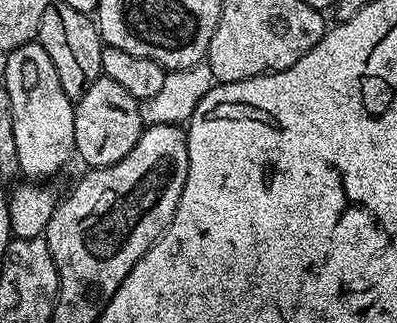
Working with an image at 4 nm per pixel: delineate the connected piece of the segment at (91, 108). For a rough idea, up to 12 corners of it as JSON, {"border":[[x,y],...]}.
{"border":[[100,76],[76,100],[78,158],[108,167],[145,124],[139,101]]}

